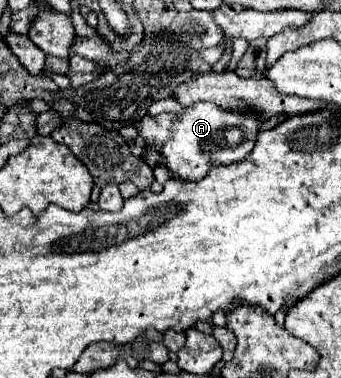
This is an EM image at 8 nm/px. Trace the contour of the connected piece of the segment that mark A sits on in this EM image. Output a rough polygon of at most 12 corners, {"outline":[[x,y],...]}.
{"outline":[[195,103],[137,127],[175,179],[243,161],[263,119]]}

